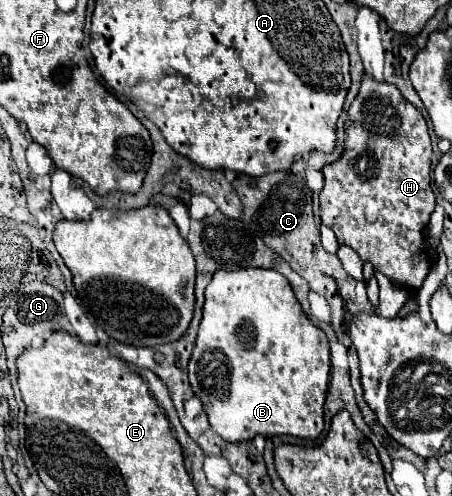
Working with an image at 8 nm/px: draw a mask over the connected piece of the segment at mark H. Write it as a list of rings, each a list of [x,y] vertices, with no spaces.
[[[364,75],[362,79],[362,87],[360,87],[360,93],[358,97],[354,99],[350,111],[348,111],[350,119],[346,121],[346,133],[348,133],[348,139],[346,139],[346,149],[342,153],[342,157],[336,161],[336,163],[330,163],[322,169],[324,173],[324,189],[320,191],[320,217],[322,217],[322,225],[330,227],[338,239],[340,245],[348,245],[352,247],[362,261],[368,261],[372,263],[374,271],[380,271],[382,275],[386,275],[388,279],[392,279],[394,283],[402,285],[402,287],[412,287],[412,289],[420,289],[428,271],[430,271],[430,253],[428,253],[428,245],[426,245],[426,225],[430,221],[430,213],[434,211],[436,207],[436,195],[430,187],[430,157],[432,157],[432,147],[430,147],[430,137],[428,137],[428,127],[426,127],[426,121],[422,117],[422,113],[412,105],[408,103],[400,91],[396,91],[396,87],[392,87],[390,83],[380,83],[368,75]]]

